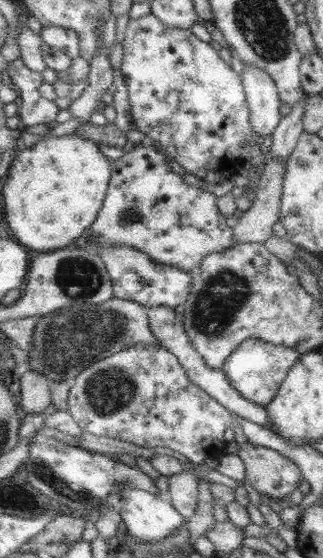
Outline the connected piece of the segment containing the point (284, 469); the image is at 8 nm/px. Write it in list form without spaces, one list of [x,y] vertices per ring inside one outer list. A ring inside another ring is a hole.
[[[233,423],[231,428],[235,431],[233,442],[238,445],[235,455],[244,465],[244,478],[249,485],[269,499],[288,497],[302,479],[295,463],[273,449],[251,445],[239,425]]]

